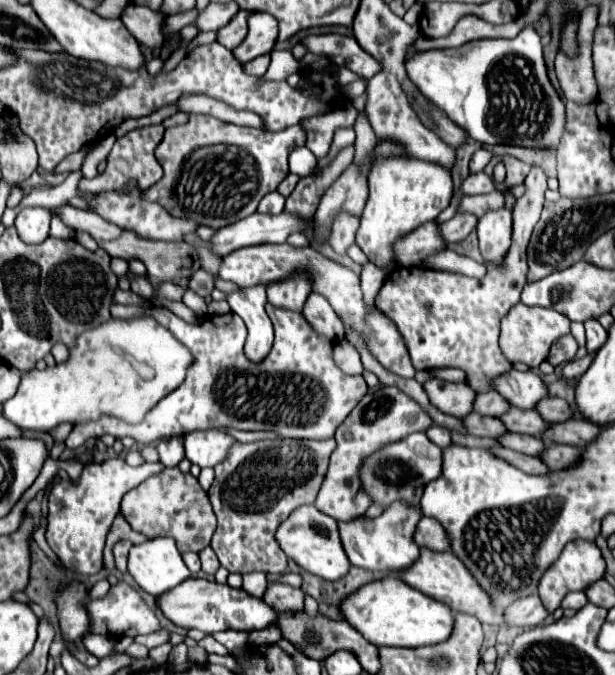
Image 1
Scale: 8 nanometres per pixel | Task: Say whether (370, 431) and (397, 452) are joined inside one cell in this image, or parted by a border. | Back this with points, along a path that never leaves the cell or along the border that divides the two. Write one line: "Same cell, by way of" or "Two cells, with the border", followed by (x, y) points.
Two cells, with the border (360, 474), (363, 462), (378, 449), (383, 449), (386, 445), (404, 440), (408, 435), (426, 432)

